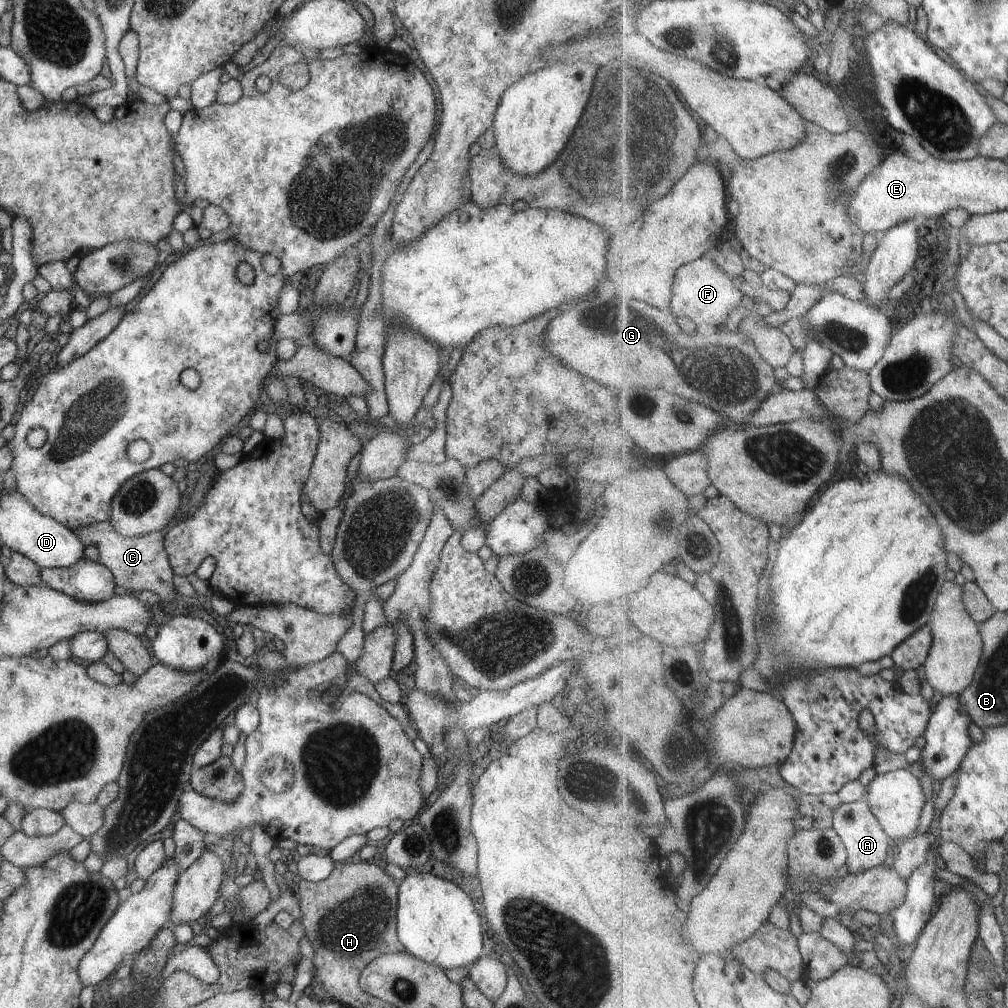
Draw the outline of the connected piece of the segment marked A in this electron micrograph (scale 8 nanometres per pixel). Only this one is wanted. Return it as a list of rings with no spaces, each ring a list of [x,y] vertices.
[[[866,800],[860,802],[843,803],[833,816],[832,830],[839,834],[847,848],[847,871],[850,873],[860,873],[863,870],[869,870],[877,866],[882,866],[883,862],[890,856],[894,848],[893,840],[887,835],[887,832],[881,827],[879,820],[873,815]]]

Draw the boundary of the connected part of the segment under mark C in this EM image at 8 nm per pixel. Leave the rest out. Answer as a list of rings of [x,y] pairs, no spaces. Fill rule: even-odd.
[[[97,522],[87,528],[75,528],[72,531],[80,537],[86,546],[95,545],[97,558],[95,562],[105,566],[114,577],[114,584],[133,594],[149,591],[156,594],[162,602],[171,602],[177,592],[173,588],[173,574],[169,568],[165,550],[163,550],[163,536],[165,532],[152,531],[135,537],[123,537],[117,534],[108,522]]]

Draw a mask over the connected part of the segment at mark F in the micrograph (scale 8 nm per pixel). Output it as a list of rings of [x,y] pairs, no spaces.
[[[713,255],[681,266],[681,274],[677,274],[673,296],[677,296],[677,298],[673,298],[673,312],[679,318],[681,316],[691,318],[695,326],[701,324],[710,326],[718,323],[726,325],[731,310],[744,301],[744,296],[737,288],[735,280],[713,260]]]

